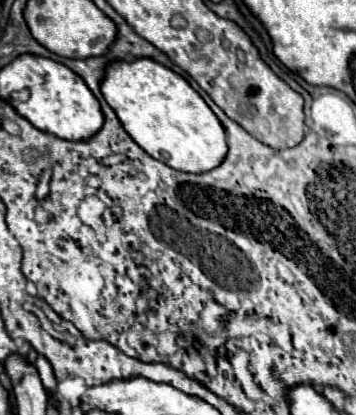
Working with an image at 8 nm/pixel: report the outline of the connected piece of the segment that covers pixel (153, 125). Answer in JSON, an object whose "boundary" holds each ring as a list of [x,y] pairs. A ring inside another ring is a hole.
{"boundary":[[[139,57],[131,63],[113,61],[105,67],[101,93],[131,139],[165,165],[177,171],[205,173],[223,161],[227,153],[223,125],[201,95],[165,65],[149,57]]]}

